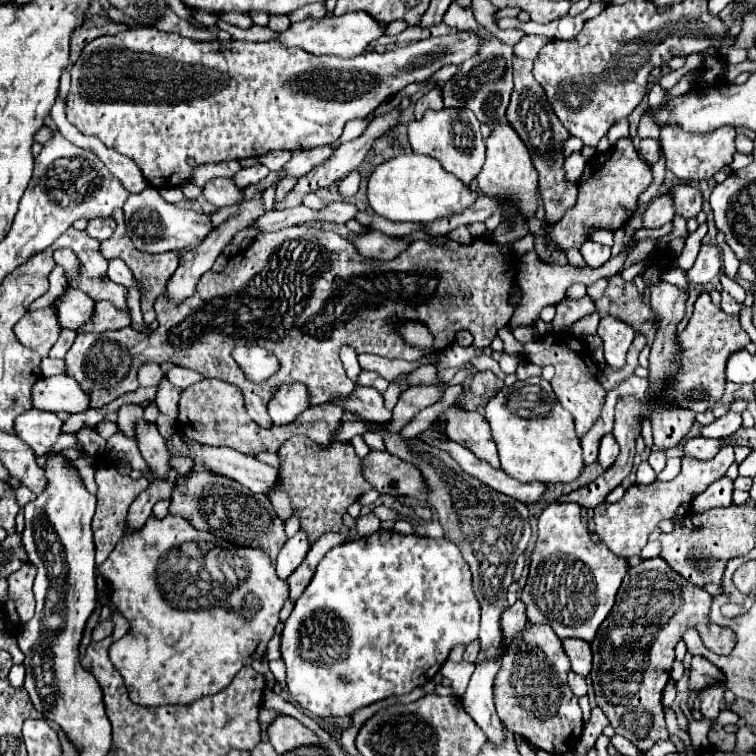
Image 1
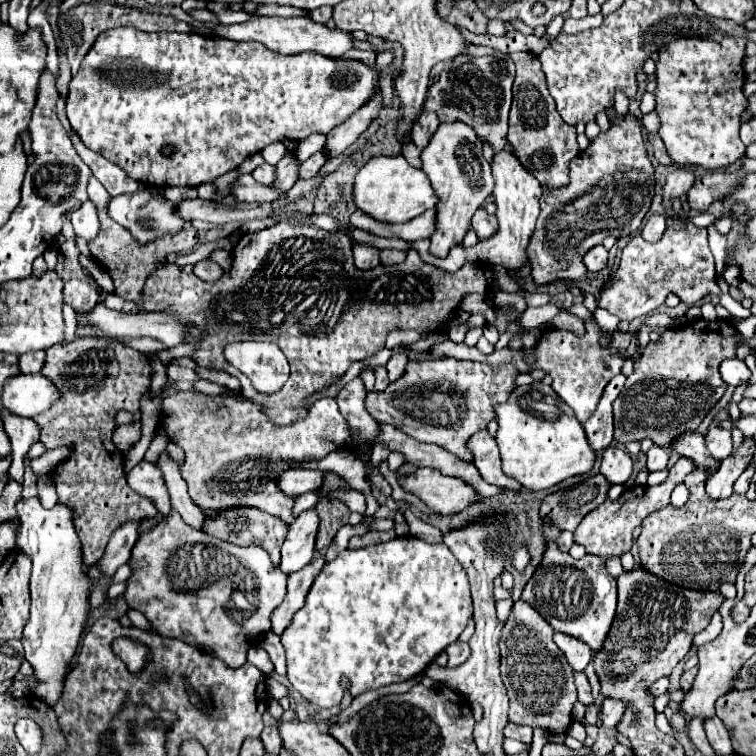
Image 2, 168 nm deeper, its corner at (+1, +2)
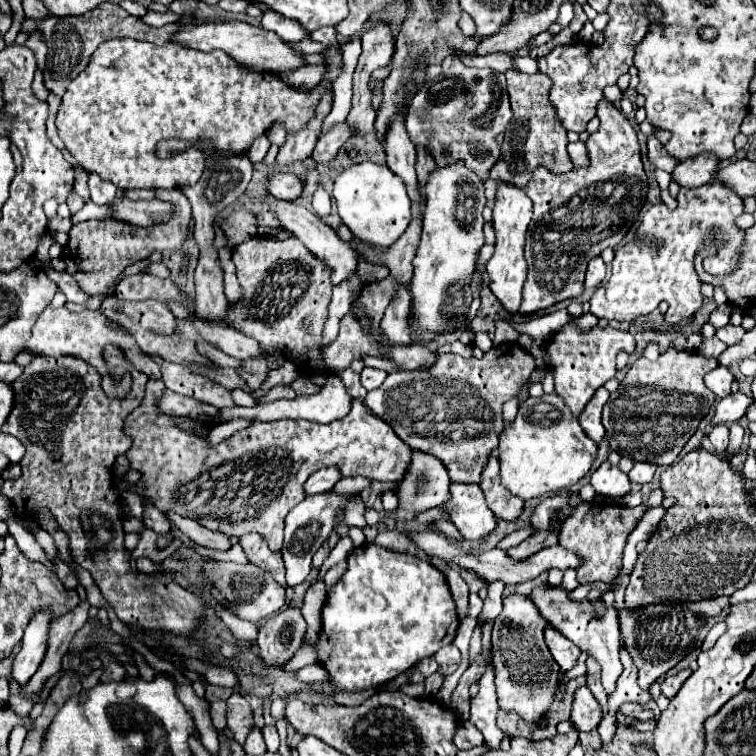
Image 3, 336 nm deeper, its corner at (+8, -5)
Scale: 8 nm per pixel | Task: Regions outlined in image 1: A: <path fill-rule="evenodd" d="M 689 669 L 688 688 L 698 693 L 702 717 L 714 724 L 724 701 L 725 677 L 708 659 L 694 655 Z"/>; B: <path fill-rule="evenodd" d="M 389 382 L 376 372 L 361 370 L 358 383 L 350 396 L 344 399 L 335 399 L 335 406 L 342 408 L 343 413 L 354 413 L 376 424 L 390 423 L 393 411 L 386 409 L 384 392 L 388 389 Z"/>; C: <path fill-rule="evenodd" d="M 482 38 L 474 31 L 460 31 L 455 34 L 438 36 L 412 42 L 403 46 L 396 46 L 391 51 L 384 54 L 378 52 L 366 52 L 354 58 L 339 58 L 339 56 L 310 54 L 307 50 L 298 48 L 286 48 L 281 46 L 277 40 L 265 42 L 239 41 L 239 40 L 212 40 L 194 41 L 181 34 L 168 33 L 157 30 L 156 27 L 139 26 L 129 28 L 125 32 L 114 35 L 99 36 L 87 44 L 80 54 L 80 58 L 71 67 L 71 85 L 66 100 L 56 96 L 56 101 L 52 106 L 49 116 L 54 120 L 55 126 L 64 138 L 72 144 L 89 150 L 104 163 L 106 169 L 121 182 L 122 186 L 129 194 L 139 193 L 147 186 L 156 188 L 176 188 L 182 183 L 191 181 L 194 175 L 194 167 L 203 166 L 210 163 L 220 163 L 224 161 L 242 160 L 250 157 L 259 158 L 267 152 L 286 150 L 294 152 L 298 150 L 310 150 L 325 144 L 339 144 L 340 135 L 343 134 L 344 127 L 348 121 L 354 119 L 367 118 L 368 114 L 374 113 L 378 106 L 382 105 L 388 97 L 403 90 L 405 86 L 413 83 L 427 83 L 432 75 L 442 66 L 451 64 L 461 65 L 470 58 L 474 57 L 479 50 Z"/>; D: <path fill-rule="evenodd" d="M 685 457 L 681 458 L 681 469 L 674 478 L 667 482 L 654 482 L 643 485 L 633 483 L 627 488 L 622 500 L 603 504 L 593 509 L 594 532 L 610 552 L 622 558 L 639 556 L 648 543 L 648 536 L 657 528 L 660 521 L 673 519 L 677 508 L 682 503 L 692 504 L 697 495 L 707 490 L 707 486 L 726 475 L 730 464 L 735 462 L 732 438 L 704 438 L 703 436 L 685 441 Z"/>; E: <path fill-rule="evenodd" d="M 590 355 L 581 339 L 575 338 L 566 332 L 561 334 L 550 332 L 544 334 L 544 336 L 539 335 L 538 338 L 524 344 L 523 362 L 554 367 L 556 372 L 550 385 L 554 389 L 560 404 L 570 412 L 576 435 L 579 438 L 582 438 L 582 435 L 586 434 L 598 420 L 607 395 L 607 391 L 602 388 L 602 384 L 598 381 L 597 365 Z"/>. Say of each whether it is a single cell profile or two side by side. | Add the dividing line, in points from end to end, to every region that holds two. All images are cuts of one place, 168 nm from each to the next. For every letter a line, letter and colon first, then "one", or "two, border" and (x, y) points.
A: two, border (724, 684), (722, 682), (715, 682), (696, 692)
B: two, border (357, 385), (375, 387), (383, 394)
C: two, border (65, 101), (66, 117), (83, 133), (97, 137), (108, 147), (126, 155), (149, 185)
D: two, border (731, 445), (729, 443), (725, 444), (714, 457), (706, 460), (691, 456), (685, 457)
E: one

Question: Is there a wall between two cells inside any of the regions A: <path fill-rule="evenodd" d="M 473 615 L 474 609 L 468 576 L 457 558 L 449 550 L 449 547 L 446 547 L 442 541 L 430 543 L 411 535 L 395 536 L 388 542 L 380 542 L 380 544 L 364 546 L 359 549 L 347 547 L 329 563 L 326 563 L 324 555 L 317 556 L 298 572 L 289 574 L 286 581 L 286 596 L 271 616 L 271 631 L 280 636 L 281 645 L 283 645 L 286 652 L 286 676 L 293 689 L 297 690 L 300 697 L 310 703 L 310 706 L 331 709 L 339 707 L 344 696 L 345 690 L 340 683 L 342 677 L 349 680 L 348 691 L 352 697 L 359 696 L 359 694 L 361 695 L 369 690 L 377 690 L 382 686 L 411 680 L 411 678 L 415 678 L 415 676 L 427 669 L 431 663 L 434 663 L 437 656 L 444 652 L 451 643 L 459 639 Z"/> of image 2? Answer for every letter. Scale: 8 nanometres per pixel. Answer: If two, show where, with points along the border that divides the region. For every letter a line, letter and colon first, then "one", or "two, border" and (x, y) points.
A: two, border (326, 563), (312, 581), (305, 596), (304, 604), (292, 616), (289, 624), (280, 635)

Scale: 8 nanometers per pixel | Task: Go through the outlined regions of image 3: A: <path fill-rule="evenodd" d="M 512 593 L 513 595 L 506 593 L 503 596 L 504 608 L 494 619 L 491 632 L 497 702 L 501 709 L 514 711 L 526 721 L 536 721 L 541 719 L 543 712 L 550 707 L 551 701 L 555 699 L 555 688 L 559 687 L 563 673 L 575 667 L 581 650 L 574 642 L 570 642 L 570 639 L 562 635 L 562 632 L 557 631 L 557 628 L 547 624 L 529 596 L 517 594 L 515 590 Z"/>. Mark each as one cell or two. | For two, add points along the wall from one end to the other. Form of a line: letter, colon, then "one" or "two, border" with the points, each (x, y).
A: two, border (546, 623), (543, 628), (544, 642), (554, 661), (563, 672)

